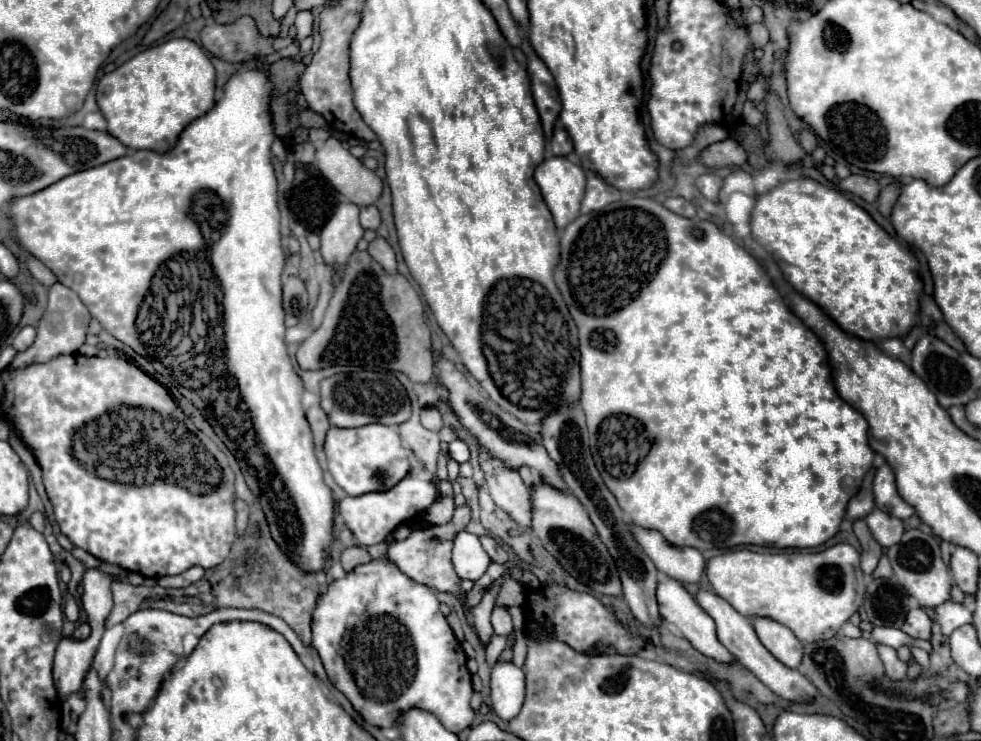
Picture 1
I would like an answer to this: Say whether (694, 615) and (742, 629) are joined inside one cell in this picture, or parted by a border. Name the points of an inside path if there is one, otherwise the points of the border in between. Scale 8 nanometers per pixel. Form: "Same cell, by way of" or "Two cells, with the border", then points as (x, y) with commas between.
Two cells, with the border (693, 595), (698, 606), (714, 620), (716, 636), (720, 644), (723, 644), (724, 648), (728, 649), (728, 652), (734, 656), (735, 661)

